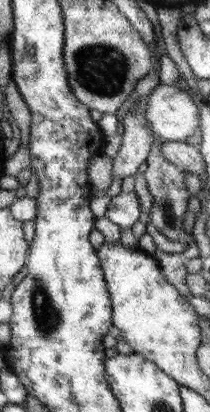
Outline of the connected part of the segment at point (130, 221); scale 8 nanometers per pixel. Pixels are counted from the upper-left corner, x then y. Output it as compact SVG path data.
M120 192L112 196L107 208L106 217L119 228L132 230L133 224L139 222L142 209L136 192Z

